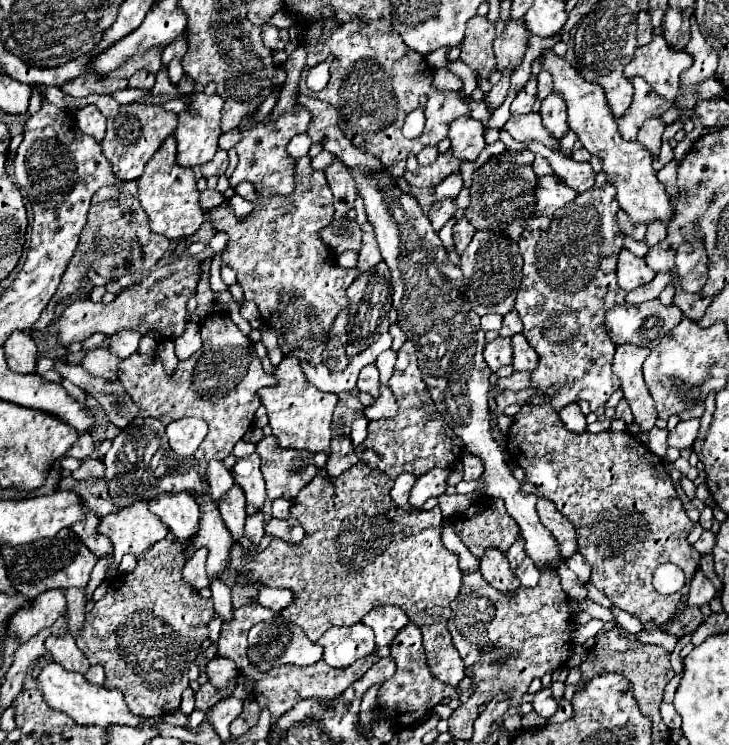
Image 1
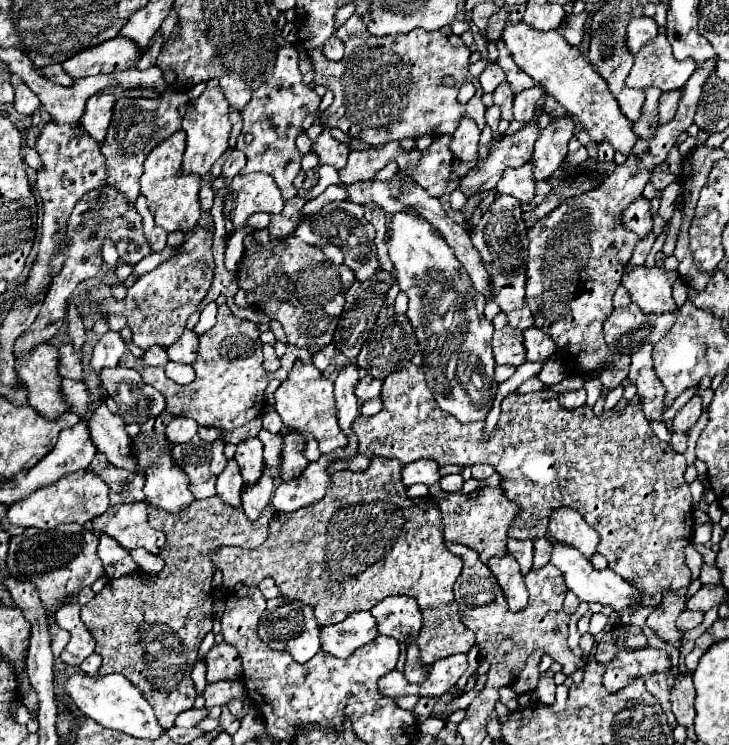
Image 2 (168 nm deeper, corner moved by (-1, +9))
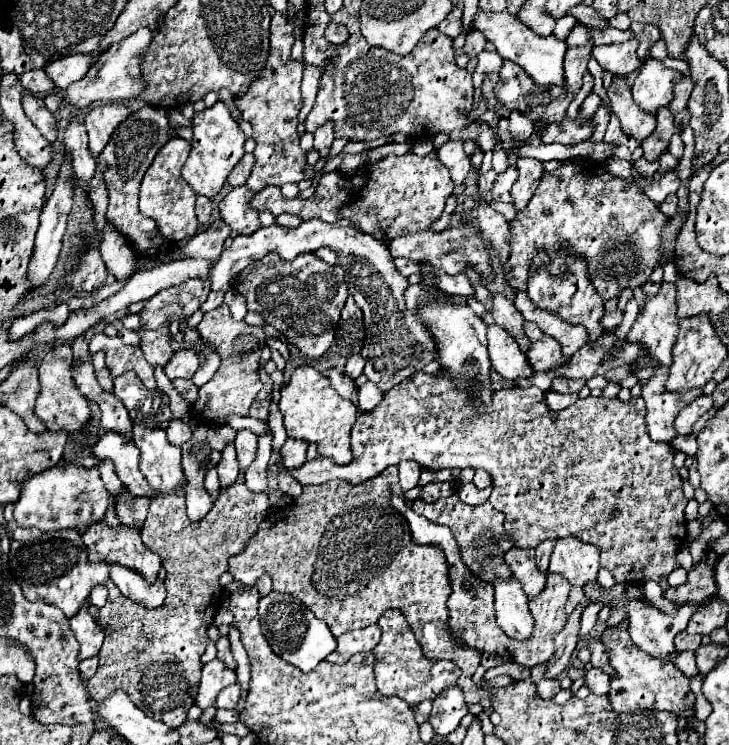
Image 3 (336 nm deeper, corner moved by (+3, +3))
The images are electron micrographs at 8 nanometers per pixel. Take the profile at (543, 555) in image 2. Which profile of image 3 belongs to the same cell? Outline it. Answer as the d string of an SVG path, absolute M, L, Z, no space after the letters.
M547 539L547 541L543 541L543 543L535 549L539 569L547 571L547 565L549 565L549 559L551 559L551 553L553 553L553 547L555 547L555 541L553 541L553 539Z

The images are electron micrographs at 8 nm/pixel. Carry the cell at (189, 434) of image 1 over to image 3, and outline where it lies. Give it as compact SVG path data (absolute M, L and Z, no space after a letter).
M171 419L169 421L169 427L167 427L167 437L169 437L169 441L173 443L173 445L183 445L183 443L187 443L189 439L191 439L191 435L193 435L193 429L191 429L191 425L189 423L185 423L185 421L181 421L181 419Z

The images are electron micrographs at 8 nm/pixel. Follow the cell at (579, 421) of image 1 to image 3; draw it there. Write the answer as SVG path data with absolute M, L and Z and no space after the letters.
M547 391L545 393L545 403L549 409L553 411L561 411L561 409L567 409L569 405L573 405L575 401L579 399L577 393L571 393L571 395L563 395L563 393L555 393L555 391Z

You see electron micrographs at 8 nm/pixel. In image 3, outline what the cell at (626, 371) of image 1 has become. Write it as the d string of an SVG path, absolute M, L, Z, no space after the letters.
M655 369L655 377L643 385L641 397L647 403L647 431L653 441L671 443L677 437L673 421L677 413L703 395L703 389L691 389L687 393L669 393L665 381L669 377L669 369Z

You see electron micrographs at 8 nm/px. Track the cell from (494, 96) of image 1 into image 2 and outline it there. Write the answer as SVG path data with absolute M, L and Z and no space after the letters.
M491 105L491 107L487 109L487 113L485 113L485 121L487 121L487 125L493 129L493 137L499 139L501 133L497 131L497 123L499 123L501 119L499 119L499 107L497 107L497 105Z

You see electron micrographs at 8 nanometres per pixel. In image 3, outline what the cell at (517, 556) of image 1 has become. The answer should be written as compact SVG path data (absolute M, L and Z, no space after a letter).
M513 547L511 551L507 551L505 561L507 561L513 577L521 583L521 587L529 599L535 599L545 589L547 575L543 571L539 571L533 549Z

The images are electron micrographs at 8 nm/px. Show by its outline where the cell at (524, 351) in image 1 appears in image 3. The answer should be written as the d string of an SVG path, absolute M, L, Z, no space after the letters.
M547 335L541 341L531 345L527 357L529 357L533 371L551 371L565 363L559 341L553 337L547 337Z

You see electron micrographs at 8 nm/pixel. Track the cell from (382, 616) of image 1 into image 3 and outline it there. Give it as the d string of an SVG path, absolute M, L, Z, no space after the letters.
M391 609L387 613L383 613L383 617L377 623L383 631L383 637L379 641L379 645L373 649L375 653L375 681L377 681L377 689L383 695L395 695L405 699L409 705L421 703L425 699L435 699L445 687L457 685L459 679L459 667L453 661L447 659L439 659L439 661L431 661L423 655L421 645L417 643L415 635L411 633L411 627L407 625L403 613L399 613L397 609Z

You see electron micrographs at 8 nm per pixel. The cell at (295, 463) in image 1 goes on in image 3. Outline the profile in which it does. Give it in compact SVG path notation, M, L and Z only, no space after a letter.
M287 439L285 445L281 447L281 459L283 459L283 465L287 469L297 469L299 465L305 463L305 455L307 455L307 441L303 439Z

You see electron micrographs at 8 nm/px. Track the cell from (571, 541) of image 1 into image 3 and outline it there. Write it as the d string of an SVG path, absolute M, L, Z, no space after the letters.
M575 537L557 539L555 551L551 555L549 573L559 573L573 587L585 587L597 579L599 571L599 549L595 545L583 545Z

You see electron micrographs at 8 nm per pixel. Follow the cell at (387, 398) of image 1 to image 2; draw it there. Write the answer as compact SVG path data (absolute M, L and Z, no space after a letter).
M363 377L361 383L355 387L355 395L365 403L365 401L371 401L375 397L381 395L381 389L383 389L383 381L377 381L373 377Z

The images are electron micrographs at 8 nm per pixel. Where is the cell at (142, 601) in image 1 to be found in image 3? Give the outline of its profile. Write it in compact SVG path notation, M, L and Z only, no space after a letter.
M235 483L227 487L217 499L217 503L213 505L211 513L203 521L199 521L199 525L191 525L187 521L183 493L161 495L151 501L147 521L141 529L141 538L147 549L151 549L163 559L163 567L167 571L167 579L165 579L167 599L161 607L147 609L123 597L117 585L111 579L107 579L105 587L109 589L109 597L107 597L107 605L99 609L97 623L103 627L111 627L113 633L105 637L103 647L99 651L99 669L87 683L87 691L93 701L101 703L103 699L107 699L111 693L119 689L125 691L129 699L145 715L151 715L151 719L159 719L173 729L177 729L187 719L187 711L191 705L195 705L195 693L199 687L199 677L203 667L201 655L209 641L207 627L223 599L223 587L219 585L219 577L227 571L229 557L243 551L243 545L257 533L257 527L265 519L269 507L271 505L265 493L253 493L243 483Z

